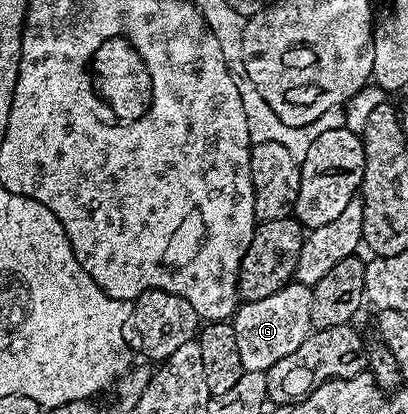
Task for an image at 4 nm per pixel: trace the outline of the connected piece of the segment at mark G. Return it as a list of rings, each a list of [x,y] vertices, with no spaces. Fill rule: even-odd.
[[[288,283],[273,295],[265,299],[242,302],[234,310],[233,326],[237,354],[240,355],[240,367],[248,373],[266,373],[277,359],[291,355],[305,343],[307,334],[312,332],[309,319],[311,291],[308,286]]]

